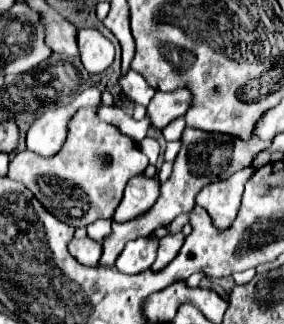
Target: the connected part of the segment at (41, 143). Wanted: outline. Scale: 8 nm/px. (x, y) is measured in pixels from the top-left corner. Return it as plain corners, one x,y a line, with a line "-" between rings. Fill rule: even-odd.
88,88
78,98
62,108
50,108
44,112
26,134
26,148
42,158
50,158
60,152
68,136
68,122
72,116
86,106
100,106
100,90

